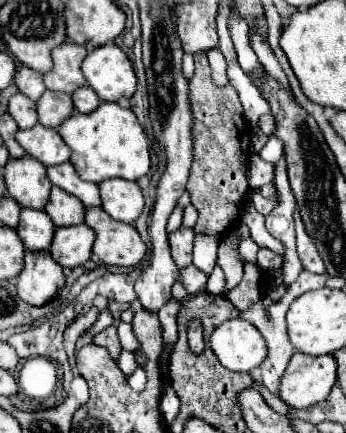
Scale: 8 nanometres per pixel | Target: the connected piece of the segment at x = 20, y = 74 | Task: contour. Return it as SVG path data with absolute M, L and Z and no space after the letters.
M21 67L15 71L15 85L23 95L27 95L33 101L37 101L41 97L41 93L45 91L43 75L29 67Z

